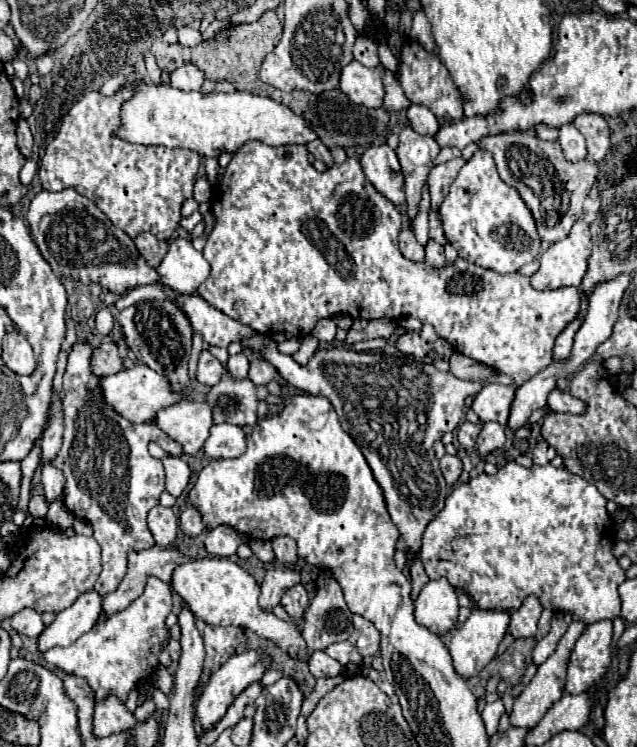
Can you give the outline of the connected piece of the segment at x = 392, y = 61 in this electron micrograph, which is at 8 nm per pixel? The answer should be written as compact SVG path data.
M380 43L380 45L378 45L378 55L380 55L380 63L382 63L386 69L390 69L392 73L398 73L400 63L398 63L398 59L390 53L390 49L388 49L386 43Z

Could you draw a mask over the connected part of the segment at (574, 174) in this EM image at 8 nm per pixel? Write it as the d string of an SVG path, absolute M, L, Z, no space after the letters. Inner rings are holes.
M532 129L484 137L478 141L478 145L494 155L500 179L520 191L532 215L536 217L540 237L548 243L564 239L572 225L582 217L582 203L598 177L598 165L590 163L588 159L582 163L570 163L564 157L558 141L544 141L536 137Z

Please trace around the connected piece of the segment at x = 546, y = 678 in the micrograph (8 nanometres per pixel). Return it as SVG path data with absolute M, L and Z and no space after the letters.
M572 621L568 631L562 635L556 651L538 667L538 673L532 677L532 681L522 689L522 693L516 697L514 701L514 707L512 707L512 715L510 715L510 725L514 727L534 727L542 717L544 713L556 703L562 699L562 695L566 693L564 691L564 685L566 685L566 669L568 669L568 659L572 655L572 649L576 645L576 641L580 639L580 635L584 633L586 629L586 623L584 621Z

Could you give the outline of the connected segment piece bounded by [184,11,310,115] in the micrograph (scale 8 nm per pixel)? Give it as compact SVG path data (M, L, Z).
M268 11L256 23L226 27L220 33L216 33L214 39L208 39L196 47L184 49L184 59L198 65L208 79L230 81L238 91L250 91L252 95L270 97L272 101L282 103L300 115L309 107L310 94L308 92L303 90L295 90L289 93L280 91L272 85L266 85L260 79L260 65L262 65L264 57L280 43L280 37L282 37L282 23L278 21L274 11Z

